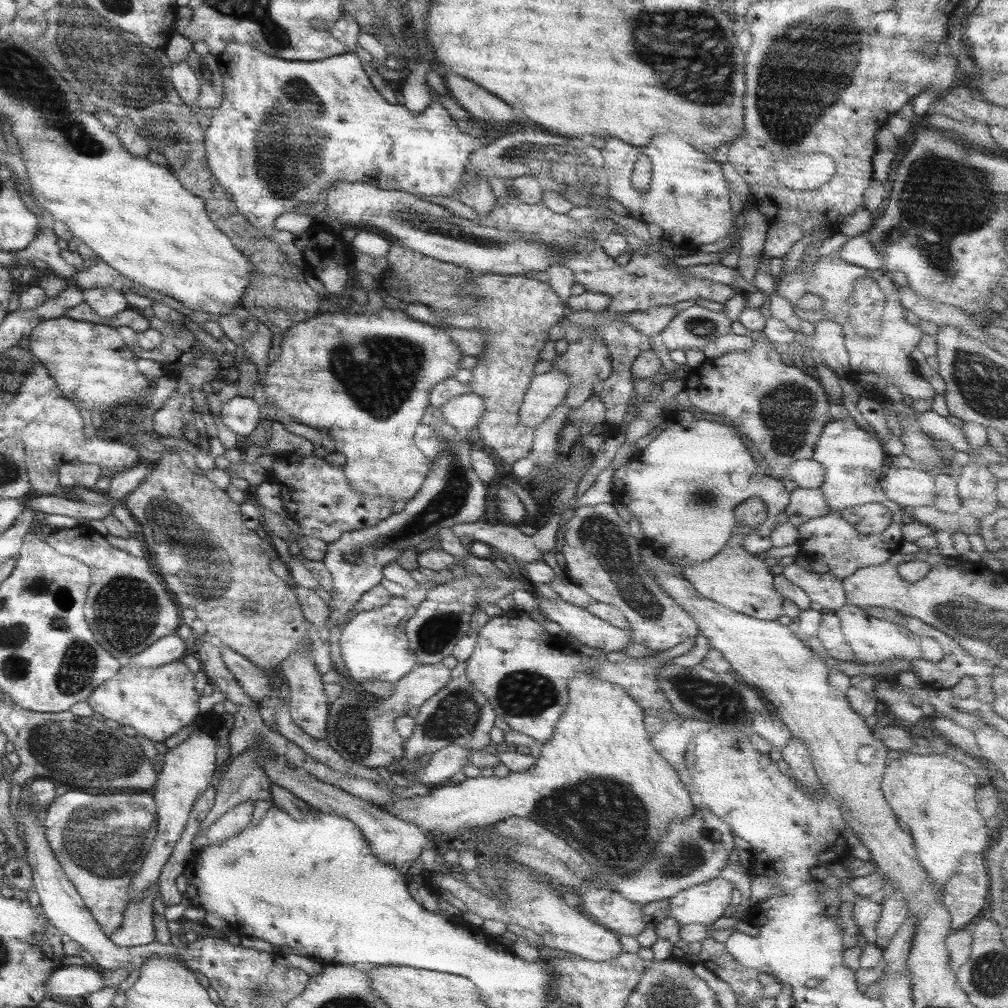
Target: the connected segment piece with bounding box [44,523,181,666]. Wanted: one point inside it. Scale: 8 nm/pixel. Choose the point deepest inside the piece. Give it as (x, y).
(127, 590)

